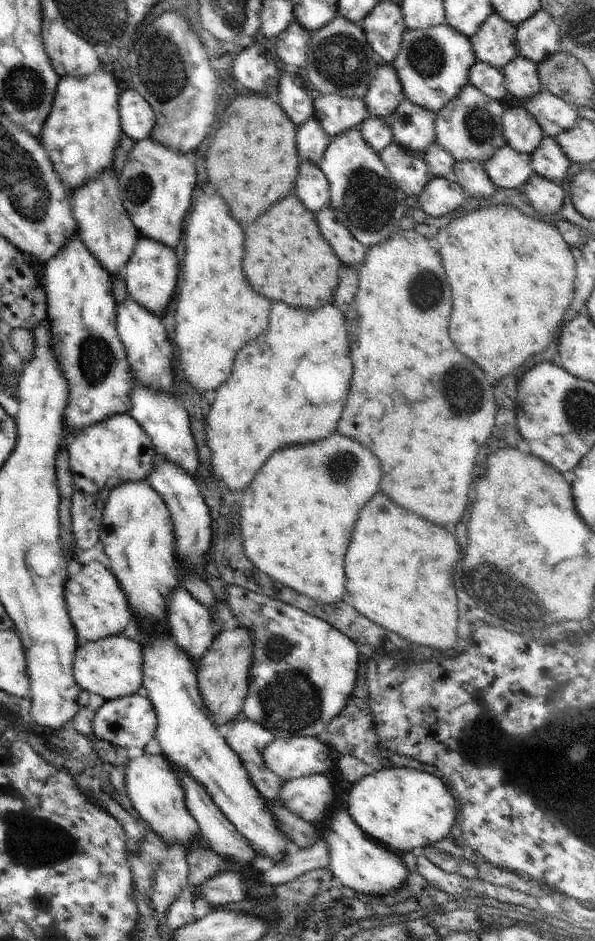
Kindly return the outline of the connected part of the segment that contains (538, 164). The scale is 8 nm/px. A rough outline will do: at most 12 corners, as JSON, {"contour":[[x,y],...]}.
{"contour":[[545,136],[531,158],[536,174],[558,183],[570,160]]}

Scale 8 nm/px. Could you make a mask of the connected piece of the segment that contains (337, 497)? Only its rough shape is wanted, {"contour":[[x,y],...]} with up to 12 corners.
{"contour":[[340,432],[278,450],[243,496],[246,558],[324,604],[378,492]]}

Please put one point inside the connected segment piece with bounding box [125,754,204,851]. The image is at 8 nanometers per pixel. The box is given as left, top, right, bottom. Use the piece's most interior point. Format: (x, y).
(153, 786)

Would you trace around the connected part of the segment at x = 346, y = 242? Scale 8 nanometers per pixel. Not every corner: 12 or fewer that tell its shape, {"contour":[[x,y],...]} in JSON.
{"contour":[[330,206],[316,213],[318,228],[342,264],[361,266],[368,248]]}

